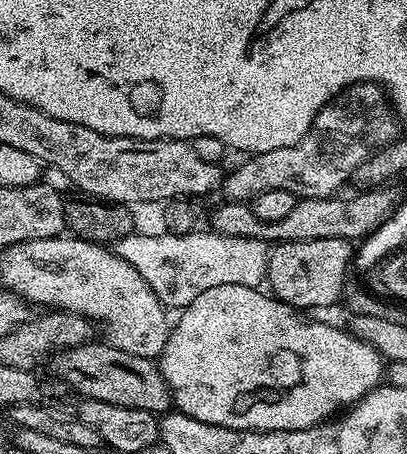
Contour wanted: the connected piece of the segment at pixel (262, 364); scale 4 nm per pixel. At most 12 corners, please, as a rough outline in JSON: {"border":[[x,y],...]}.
{"border":[[211,287],[159,358],[176,412],[299,431],[382,384],[348,328]]}

